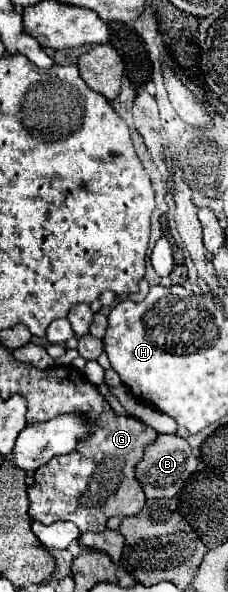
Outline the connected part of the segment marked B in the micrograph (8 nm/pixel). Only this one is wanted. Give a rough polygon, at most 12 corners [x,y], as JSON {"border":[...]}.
{"border":[[159,435],[137,465],[147,499],[169,499],[203,461]]}

